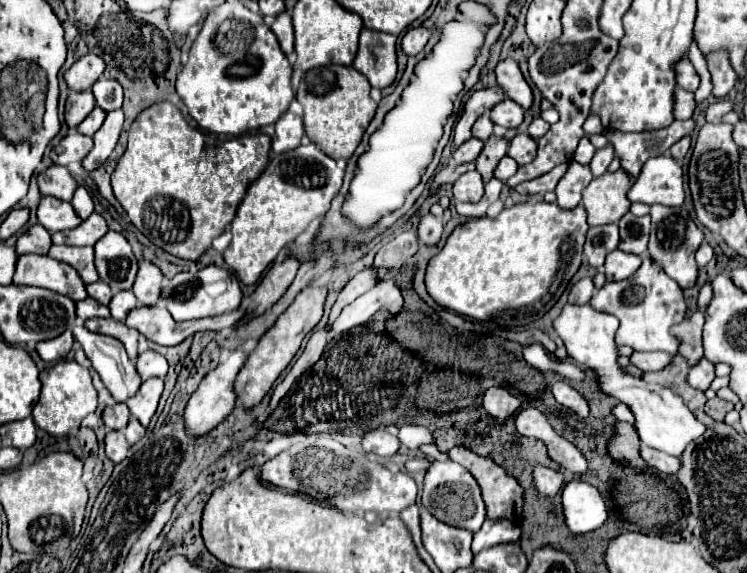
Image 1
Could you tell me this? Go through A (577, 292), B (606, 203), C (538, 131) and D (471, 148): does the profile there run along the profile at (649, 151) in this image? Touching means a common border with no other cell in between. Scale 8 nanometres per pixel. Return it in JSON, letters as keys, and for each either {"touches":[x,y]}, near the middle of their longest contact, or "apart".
{"A":"apart","B":{"touches":[627,172]},"C":"apart","D":"apart"}

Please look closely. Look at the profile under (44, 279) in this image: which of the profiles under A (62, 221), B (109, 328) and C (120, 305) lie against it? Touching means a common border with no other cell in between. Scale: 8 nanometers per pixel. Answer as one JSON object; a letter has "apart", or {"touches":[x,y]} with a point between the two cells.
{"A":"apart","B":"apart","C":"apart"}

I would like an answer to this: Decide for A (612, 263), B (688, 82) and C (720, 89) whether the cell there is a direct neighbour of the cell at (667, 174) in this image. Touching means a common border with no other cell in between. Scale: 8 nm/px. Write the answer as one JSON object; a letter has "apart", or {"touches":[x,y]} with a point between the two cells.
{"A":"apart","B":"apart","C":"apart"}

